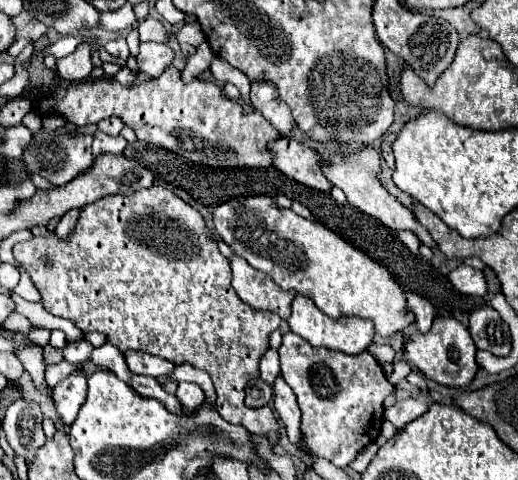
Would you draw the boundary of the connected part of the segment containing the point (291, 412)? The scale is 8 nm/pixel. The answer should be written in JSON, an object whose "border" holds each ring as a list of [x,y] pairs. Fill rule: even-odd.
{"border":[[[282,376],[276,378],[274,382],[274,410],[280,418],[280,422],[284,424],[286,436],[288,440],[296,446],[296,448],[304,448],[302,444],[302,430],[300,430],[300,408],[296,404],[296,396],[292,392],[292,388],[282,380]]]}

